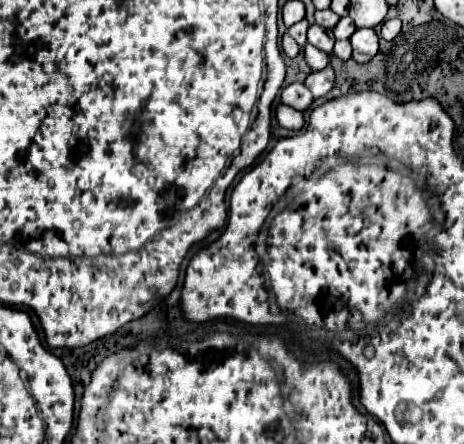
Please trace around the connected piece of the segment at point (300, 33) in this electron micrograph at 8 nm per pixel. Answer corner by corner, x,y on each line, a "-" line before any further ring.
303,18
303,22
297,22
297,24
289,26
287,32
295,38
295,42
299,42
299,46
305,46
305,42
307,42
307,28
309,28
309,24
307,24
307,20

